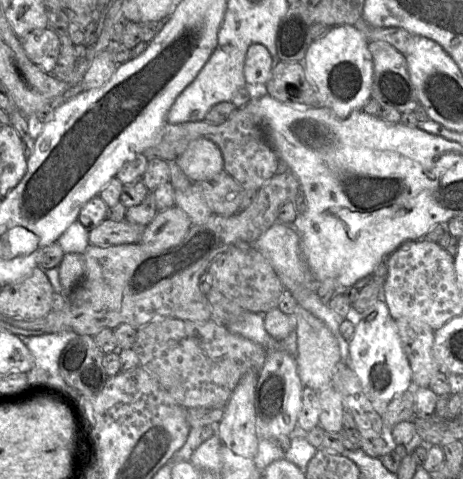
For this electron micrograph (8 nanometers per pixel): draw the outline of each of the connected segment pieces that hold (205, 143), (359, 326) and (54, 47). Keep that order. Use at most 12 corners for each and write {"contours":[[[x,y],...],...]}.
{"contours":[[[193,141],[176,162],[192,182],[224,170],[221,150]],[[385,301],[358,316],[349,366],[381,417],[413,386]],[[50,28],[20,38],[27,57],[50,74],[60,36]]]}

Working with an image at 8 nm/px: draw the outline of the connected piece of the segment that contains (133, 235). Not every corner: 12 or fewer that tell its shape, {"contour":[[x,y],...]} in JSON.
{"contour":[[105,219],[89,231],[89,245],[139,243],[145,227]]}

